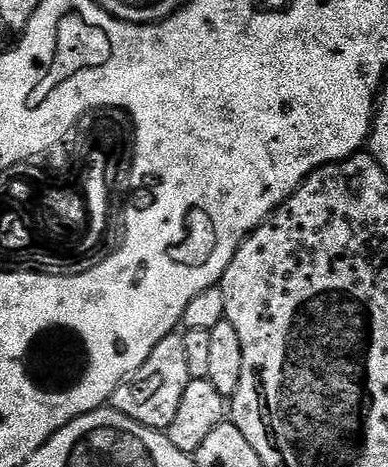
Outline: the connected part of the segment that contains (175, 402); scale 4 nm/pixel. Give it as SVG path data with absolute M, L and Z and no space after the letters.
M176 332L165 336L165 340L161 340L161 344L153 348L153 352L149 352L149 360L145 360L145 364L141 364L137 372L124 378L121 384L117 384L109 406L110 409L129 416L129 420L137 424L165 432L169 424L173 424L177 407L181 404L181 396L190 383L185 340L182 333Z

